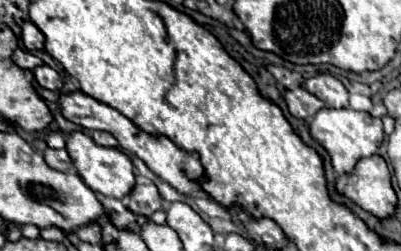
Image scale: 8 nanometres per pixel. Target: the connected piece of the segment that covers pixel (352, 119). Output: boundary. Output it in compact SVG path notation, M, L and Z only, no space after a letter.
M323 108L315 114L315 120L311 122L311 136L329 152L333 168L341 172L353 172L355 164L361 158L373 156L377 148L383 142L383 124L381 118L373 118L369 112L357 112L351 108Z

